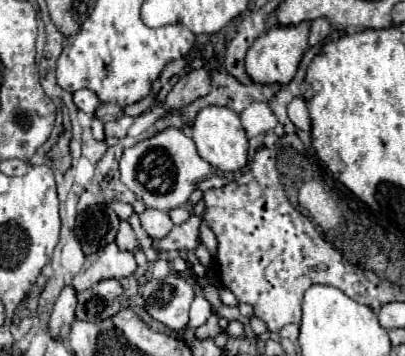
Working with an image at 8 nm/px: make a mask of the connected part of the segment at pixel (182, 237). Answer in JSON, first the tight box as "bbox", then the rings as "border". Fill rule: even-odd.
{"bbox":[154,215,202,253],"border":[[[192,215],[186,223],[182,223],[180,227],[174,227],[172,233],[154,243],[154,249],[160,253],[168,253],[168,251],[194,251],[200,243],[200,225],[202,225],[202,217]]]}

